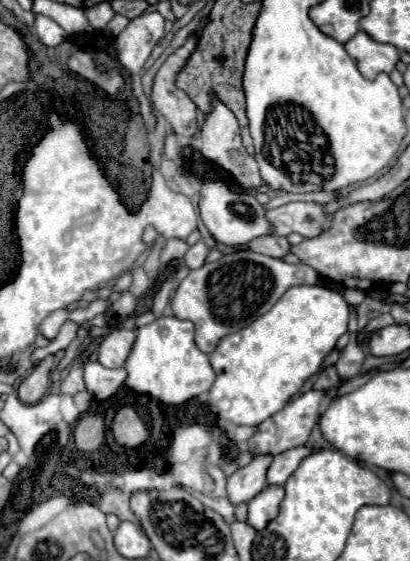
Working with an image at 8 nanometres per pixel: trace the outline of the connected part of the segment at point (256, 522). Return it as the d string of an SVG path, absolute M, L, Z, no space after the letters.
M267 486L261 494L257 494L249 502L249 514L247 524L255 528L257 532L263 530L269 520L273 520L279 512L279 502L283 500L283 488L281 486Z

